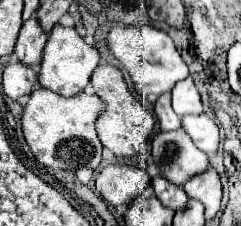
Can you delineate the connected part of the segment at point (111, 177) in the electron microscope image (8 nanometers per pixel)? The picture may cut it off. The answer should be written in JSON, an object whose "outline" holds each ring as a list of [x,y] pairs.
{"outline":[[[117,162],[105,166],[97,174],[95,190],[105,202],[117,208],[117,206],[125,206],[131,198],[141,194],[149,182],[151,178],[143,168]]]}

